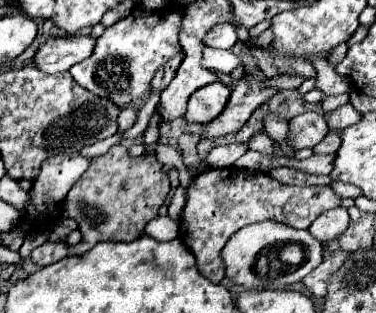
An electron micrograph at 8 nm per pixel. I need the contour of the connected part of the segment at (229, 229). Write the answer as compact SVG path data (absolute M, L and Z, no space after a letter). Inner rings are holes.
M211 168L195 176L185 188L185 206L179 222L179 234L183 244L193 254L197 254L199 272L211 282L219 284L225 278L221 250L237 230L263 220L275 220L291 228L307 230L321 212L337 208L339 204L341 198L329 186L287 186L263 172Z

